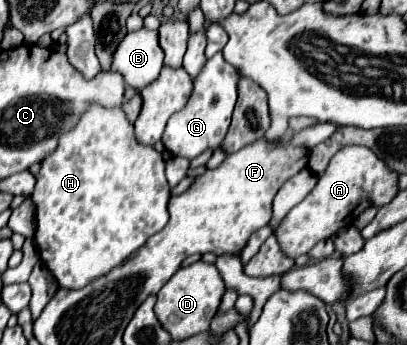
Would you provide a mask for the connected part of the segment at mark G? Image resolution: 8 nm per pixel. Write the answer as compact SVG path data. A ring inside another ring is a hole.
M222 52L214 54L206 62L206 68L202 70L202 74L194 80L194 90L186 106L168 120L164 136L162 136L166 150L170 150L176 156L184 156L192 160L208 148L218 148L230 126L230 116L236 104L236 90L238 90L240 78L242 74L222 58Z

